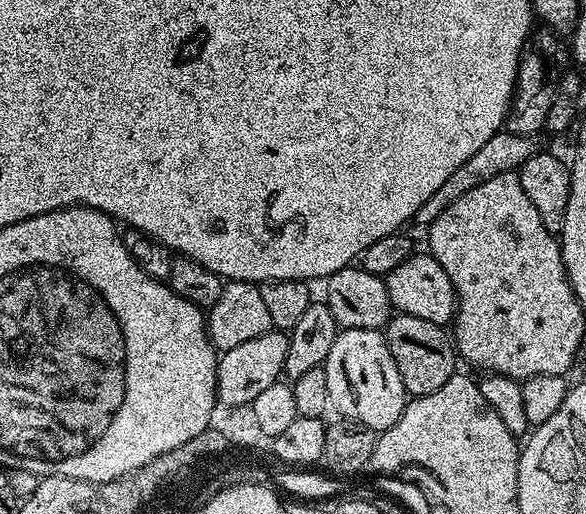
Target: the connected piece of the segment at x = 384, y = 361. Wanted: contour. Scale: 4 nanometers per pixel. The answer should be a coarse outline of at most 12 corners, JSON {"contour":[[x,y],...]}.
{"contour":[[341,330],[324,367],[330,407],[378,432],[405,410],[381,330]]}

